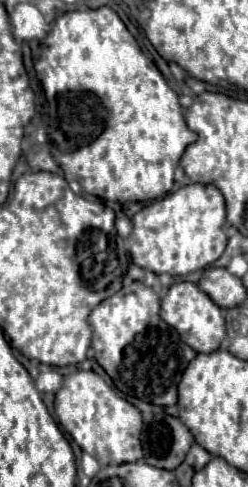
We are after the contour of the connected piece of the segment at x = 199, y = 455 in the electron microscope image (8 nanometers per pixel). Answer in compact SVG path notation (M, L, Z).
M194 443L186 455L186 463L192 465L196 471L200 471L208 461L210 461L210 453L206 449L202 449L198 443Z

